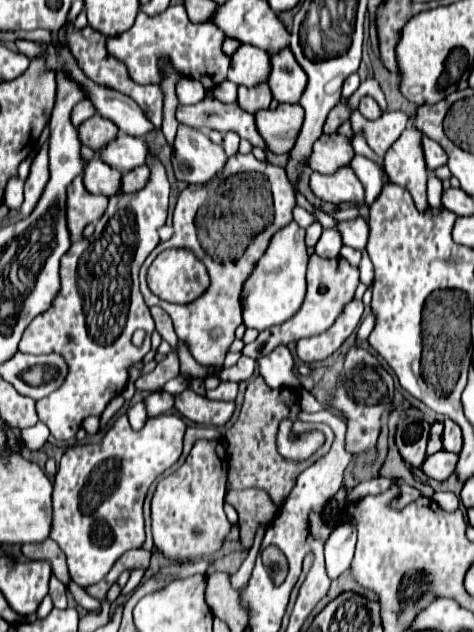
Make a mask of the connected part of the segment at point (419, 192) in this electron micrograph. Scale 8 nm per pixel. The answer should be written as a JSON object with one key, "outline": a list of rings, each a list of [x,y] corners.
{"outline":[[[407,128],[397,142],[385,154],[385,172],[389,180],[397,186],[409,190],[419,212],[429,210],[427,204],[427,168],[421,150],[421,132],[415,128]]]}

